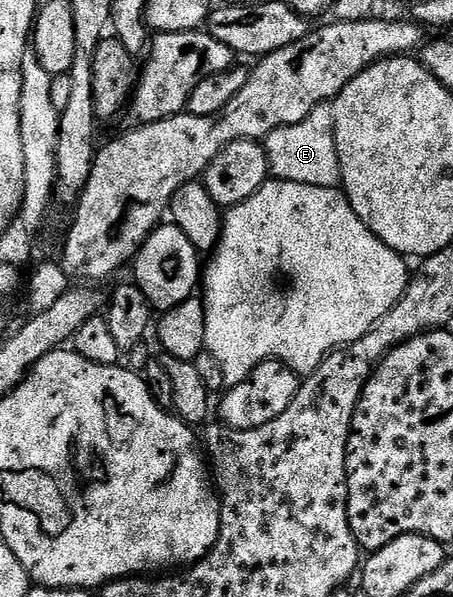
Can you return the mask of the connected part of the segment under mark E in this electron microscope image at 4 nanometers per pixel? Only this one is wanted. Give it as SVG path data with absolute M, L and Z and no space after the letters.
M331 105L316 106L306 120L270 132L262 142L269 175L277 182L314 184L314 188L337 188L341 185L338 144L334 140L334 112Z

